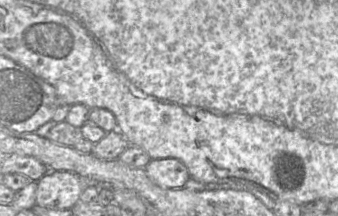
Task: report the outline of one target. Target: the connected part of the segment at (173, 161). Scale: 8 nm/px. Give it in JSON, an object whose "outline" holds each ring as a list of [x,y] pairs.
{"outline":[[[176,158],[151,159],[144,169],[154,184],[166,189],[183,188],[190,178],[185,164]]]}

